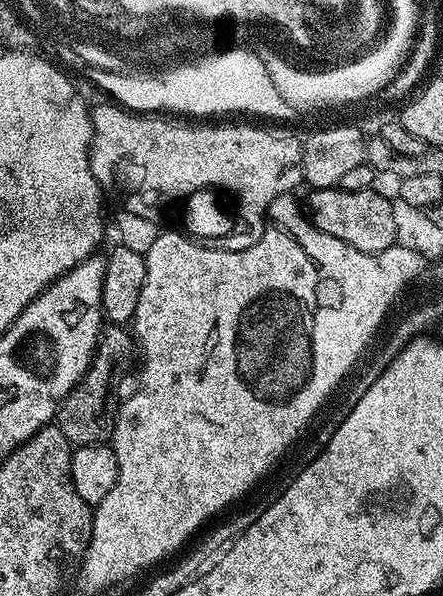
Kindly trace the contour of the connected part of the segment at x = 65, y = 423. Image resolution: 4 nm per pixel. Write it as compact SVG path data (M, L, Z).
M107 323L98 338L98 348L94 352L90 369L59 406L56 423L64 438L68 438L68 442L74 448L104 444L111 439L114 416L112 404L110 408L110 375L114 372L114 359L124 355L129 344L131 347L132 336L123 325Z

